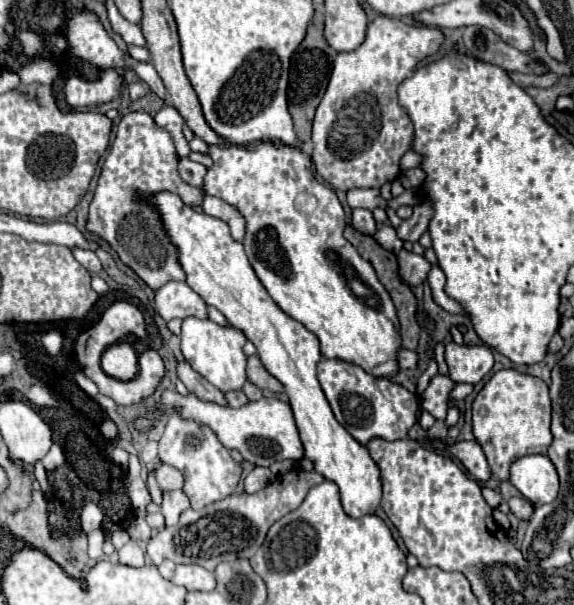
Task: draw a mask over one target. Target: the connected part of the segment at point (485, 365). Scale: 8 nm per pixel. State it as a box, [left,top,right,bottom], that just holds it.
[446,345,494,383]

